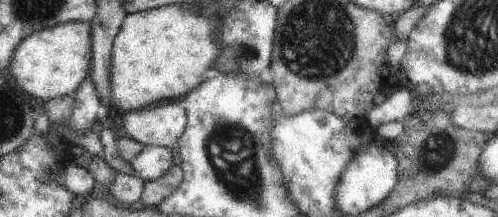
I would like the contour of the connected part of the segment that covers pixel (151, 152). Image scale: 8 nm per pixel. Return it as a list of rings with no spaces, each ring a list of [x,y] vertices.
[[[145,145],[129,162],[132,174],[143,182],[156,180],[172,168],[171,156],[168,147]]]

